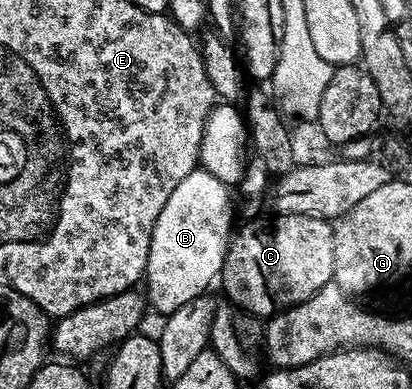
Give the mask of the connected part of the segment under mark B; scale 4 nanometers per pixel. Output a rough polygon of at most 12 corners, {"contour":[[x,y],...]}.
{"contour":[[199,168],[164,204],[144,275],[162,316],[219,281],[231,187]]}

